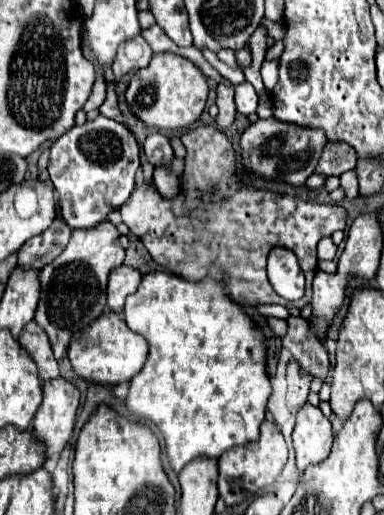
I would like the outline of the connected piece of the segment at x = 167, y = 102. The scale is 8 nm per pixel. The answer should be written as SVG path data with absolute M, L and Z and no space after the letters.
M155 53L145 69L139 69L127 87L129 109L147 125L157 129L189 127L199 119L207 103L207 79L189 59L175 53Z

